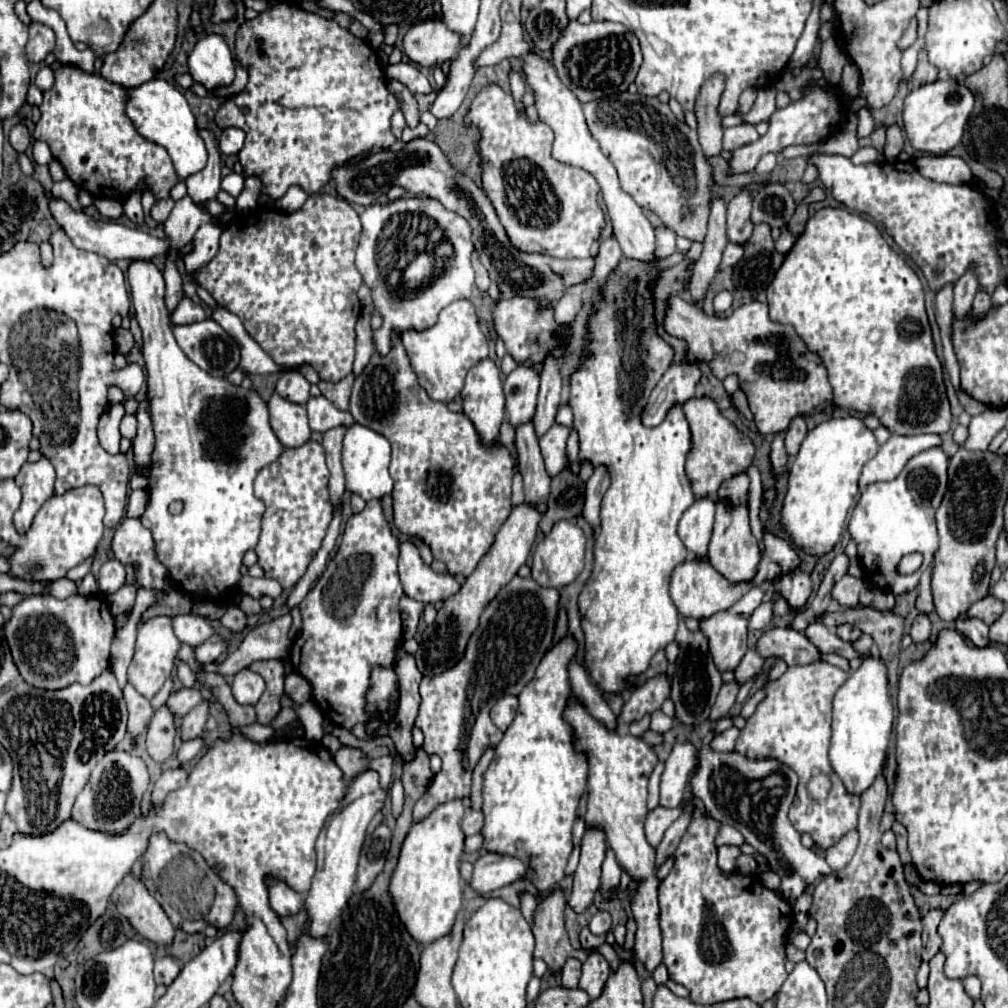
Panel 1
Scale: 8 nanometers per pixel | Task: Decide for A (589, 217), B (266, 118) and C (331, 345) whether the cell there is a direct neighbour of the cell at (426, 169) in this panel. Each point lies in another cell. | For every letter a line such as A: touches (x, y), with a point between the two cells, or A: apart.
A: touches (519, 248)
B: touches (338, 166)
C: touches (346, 200)

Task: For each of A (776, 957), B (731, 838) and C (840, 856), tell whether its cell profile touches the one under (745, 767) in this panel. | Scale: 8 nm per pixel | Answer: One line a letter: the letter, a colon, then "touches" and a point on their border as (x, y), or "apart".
A: touches (784, 898)
B: touches (735, 829)
C: touches (827, 862)

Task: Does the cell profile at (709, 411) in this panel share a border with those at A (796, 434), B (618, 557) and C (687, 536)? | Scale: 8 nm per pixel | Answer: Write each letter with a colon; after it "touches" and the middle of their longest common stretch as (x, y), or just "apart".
A: apart
B: touches (687, 453)
C: touches (706, 496)

